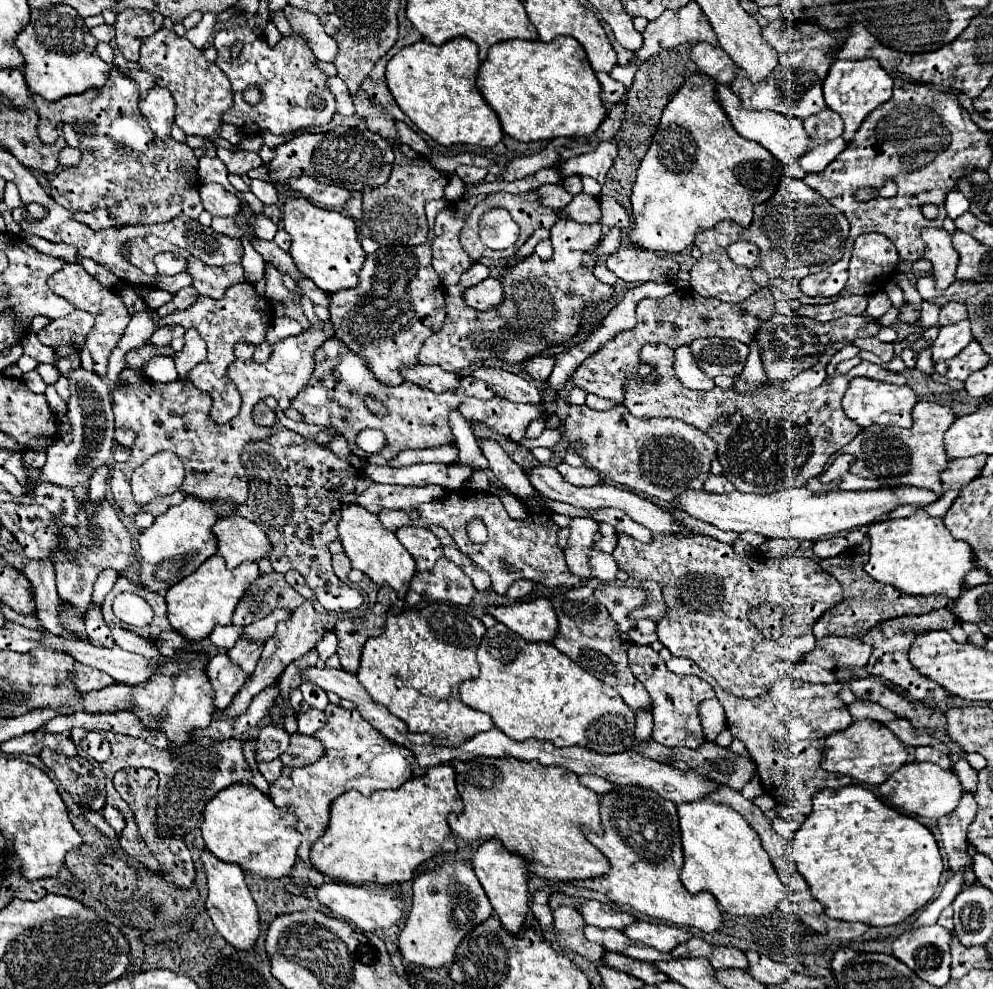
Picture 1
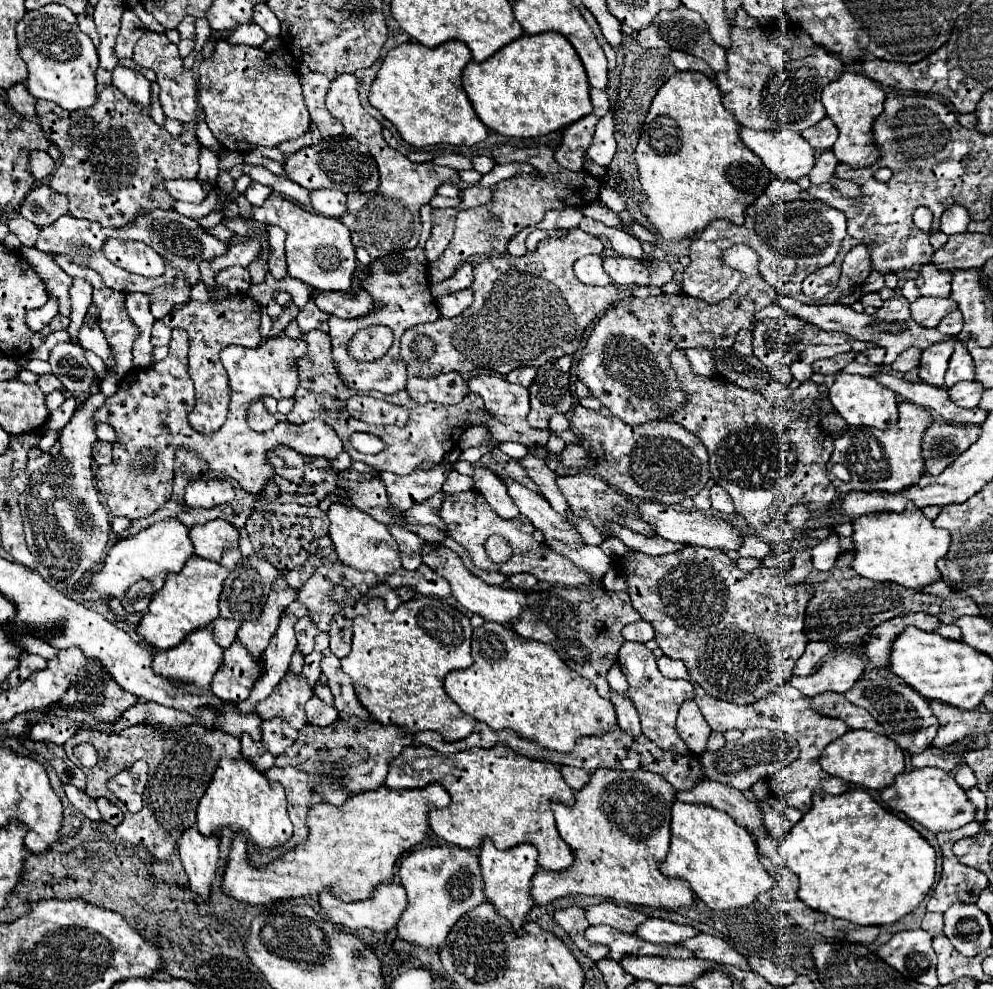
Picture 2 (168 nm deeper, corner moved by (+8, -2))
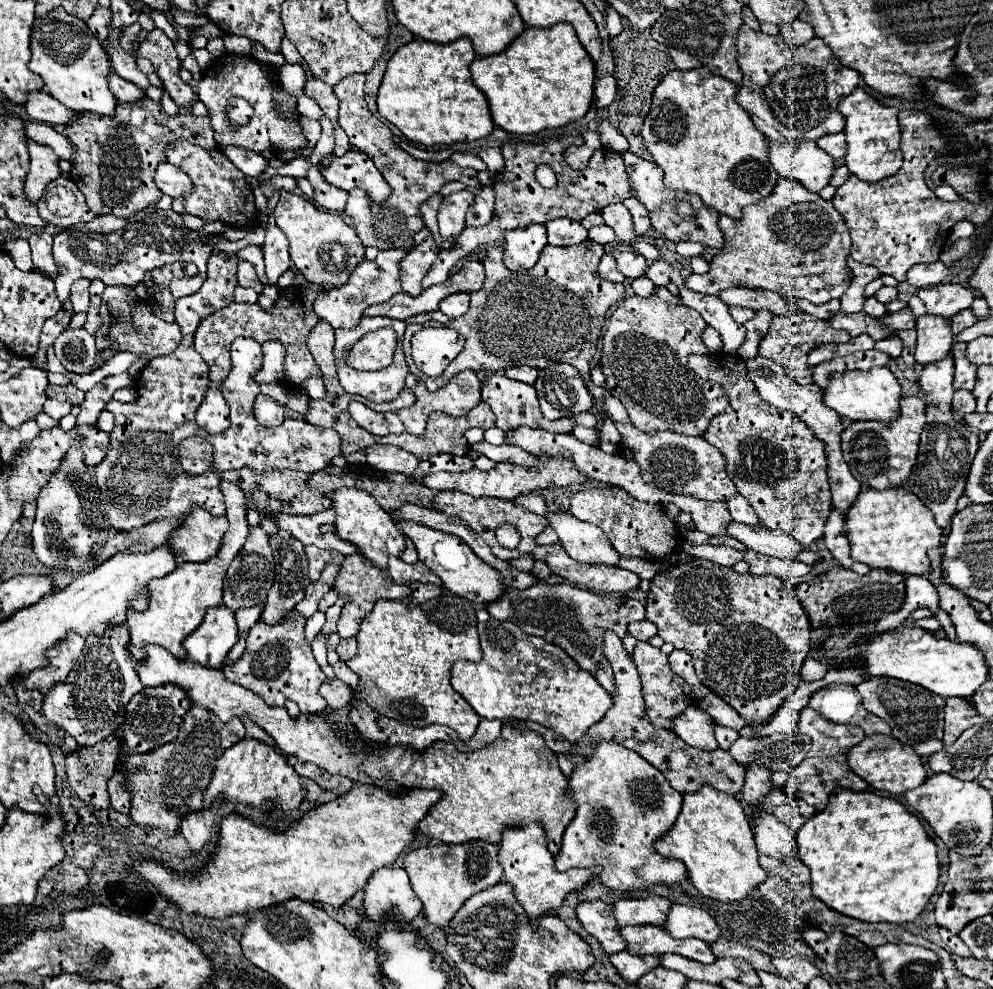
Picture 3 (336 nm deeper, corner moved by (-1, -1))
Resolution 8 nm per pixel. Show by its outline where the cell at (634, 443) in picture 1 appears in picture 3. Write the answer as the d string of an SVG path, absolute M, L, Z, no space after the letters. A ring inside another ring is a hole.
M606 397L602 403L602 411L608 419L614 421L622 435L618 455L636 461L640 465L644 481L650 481L668 493L686 493L706 501L726 501L736 493L734 483L728 479L722 453L704 437L688 437L674 431L658 431L654 435L642 433L632 425L624 405L616 397Z

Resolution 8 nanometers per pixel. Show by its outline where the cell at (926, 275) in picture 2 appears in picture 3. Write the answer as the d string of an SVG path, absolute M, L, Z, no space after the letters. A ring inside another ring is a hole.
M938 283L918 291L918 297L924 301L926 311L942 317L952 317L954 313L968 309L974 293L972 289L956 283Z

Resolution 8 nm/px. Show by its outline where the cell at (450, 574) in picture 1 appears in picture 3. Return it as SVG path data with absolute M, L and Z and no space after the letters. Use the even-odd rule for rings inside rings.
M390 557L388 573L398 585L408 585L412 581L426 581L426 583L436 583L438 587L442 587L442 581L438 581L438 575L434 571L426 569L426 565L422 565L422 563L408 565L402 559Z

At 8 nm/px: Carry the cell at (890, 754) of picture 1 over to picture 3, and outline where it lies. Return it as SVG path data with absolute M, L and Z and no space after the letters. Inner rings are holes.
M866 735L858 745L854 745L854 749L846 751L846 765L874 789L888 791L892 795L902 795L908 789L922 785L926 779L926 769L914 749L902 745L892 735Z

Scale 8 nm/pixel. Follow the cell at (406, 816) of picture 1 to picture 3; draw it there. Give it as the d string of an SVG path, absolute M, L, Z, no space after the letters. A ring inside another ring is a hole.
M354 785L350 793L346 795L340 795L324 805L318 805L314 809L310 809L300 821L296 827L284 831L284 833L278 833L278 831L272 831L272 829L266 829L266 827L260 827L260 825L254 825L250 819L244 819L244 817L238 817L238 815L228 815L222 819L222 825L220 825L220 841L218 841L218 847L212 855L212 859L208 861L206 869L200 871L196 877L182 877L182 875L176 875L172 873L170 869L158 865L158 863L144 863L144 861L136 861L132 871L140 877L144 877L146 881L154 883L158 887L158 891L170 899L172 903L178 903L178 907L182 907L186 913L202 913L204 917L226 917L226 915L232 915L232 913L250 913L250 911L256 911L256 909L262 909L262 907L268 907L268 905L274 905L274 903L282 903L286 899L292 899L292 897L298 897L302 901L310 901L310 903L324 903L324 905L332 905L332 907L340 907L344 905L348 899L352 899L358 891L362 891L370 879L370 875L382 867L390 867L402 851L406 851L406 847L410 847L410 843L414 841L414 835L416 835L416 829L418 829L418 823L422 821L422 817L426 817L426 811L432 809L434 803L438 803L442 799L442 793L440 791L428 791L428 789L406 789L406 793L398 793L398 797L394 797L392 793L386 793L386 789L378 789L374 785Z

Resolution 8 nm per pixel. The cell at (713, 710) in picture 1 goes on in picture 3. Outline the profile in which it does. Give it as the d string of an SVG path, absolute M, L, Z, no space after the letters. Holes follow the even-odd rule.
M690 705L686 713L678 715L678 719L674 721L674 733L688 745L704 751L718 749L718 743L714 739L714 727L716 723L712 721L712 717L698 705Z

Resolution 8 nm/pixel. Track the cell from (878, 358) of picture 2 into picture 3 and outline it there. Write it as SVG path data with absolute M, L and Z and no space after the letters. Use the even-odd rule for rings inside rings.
M900 337L882 339L882 341L878 341L878 343L874 345L874 349L884 351L884 353L888 353L892 359L896 359L896 357L900 357L900 353L902 353L902 339L900 339Z

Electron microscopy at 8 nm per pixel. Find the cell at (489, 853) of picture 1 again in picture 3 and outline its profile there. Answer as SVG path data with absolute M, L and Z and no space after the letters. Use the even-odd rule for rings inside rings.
M530 823L518 829L504 829L498 849L498 863L504 869L504 881L514 887L514 897L530 919L560 907L568 893L590 883L590 873L596 873L594 869L570 869L564 873L556 871L554 855L546 847L546 833L540 823Z

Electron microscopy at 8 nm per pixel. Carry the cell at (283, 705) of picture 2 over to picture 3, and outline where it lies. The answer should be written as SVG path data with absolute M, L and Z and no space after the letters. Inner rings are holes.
M288 613L278 625L256 623L246 637L244 655L234 661L234 665L226 665L226 669L222 669L224 677L250 689L270 707L282 707L286 701L294 701L304 715L322 713L326 709L326 701L318 689L326 681L326 675L314 661L310 645L304 641L304 625L306 619L296 613Z

